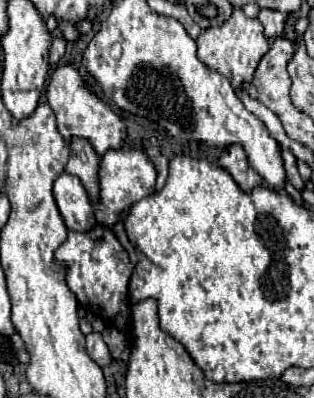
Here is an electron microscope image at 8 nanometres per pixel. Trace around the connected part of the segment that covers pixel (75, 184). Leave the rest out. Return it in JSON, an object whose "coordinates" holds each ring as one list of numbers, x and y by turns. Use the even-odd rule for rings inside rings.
{"coordinates":[[61,174,53,186,55,202,65,220,65,226,73,232,87,232,95,228,95,212,81,180,71,174]]}

